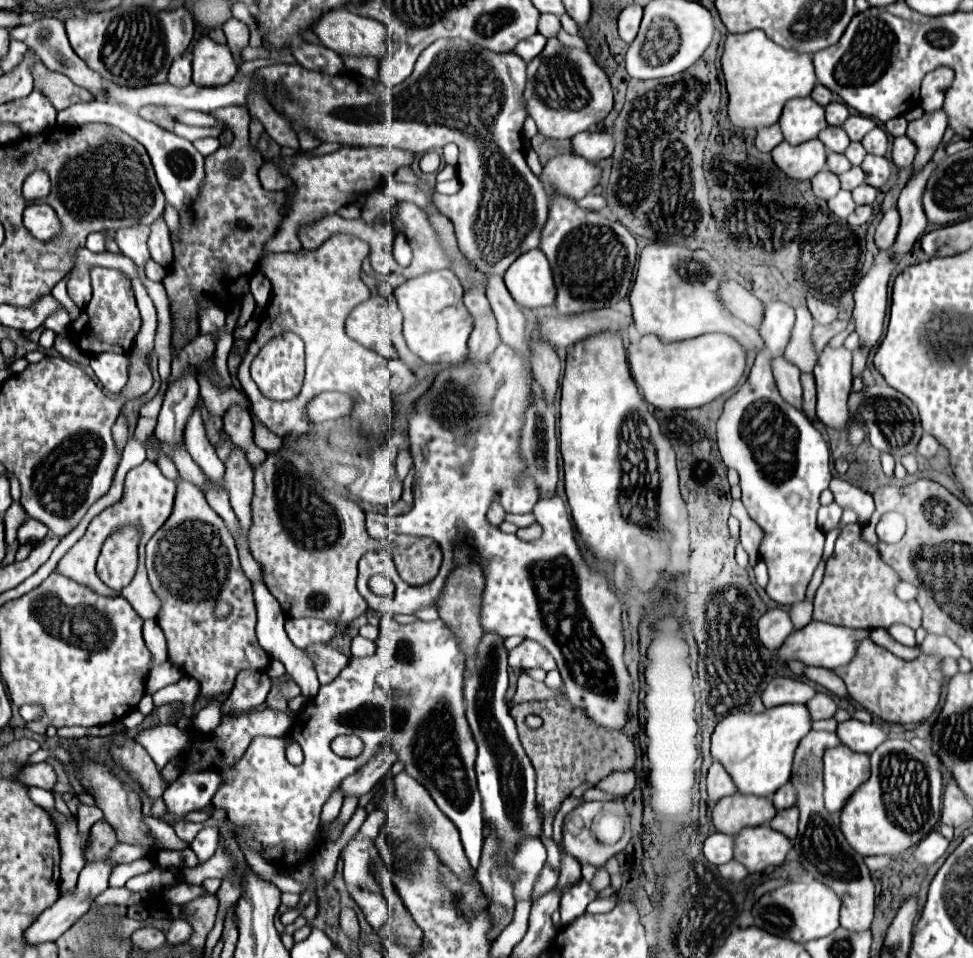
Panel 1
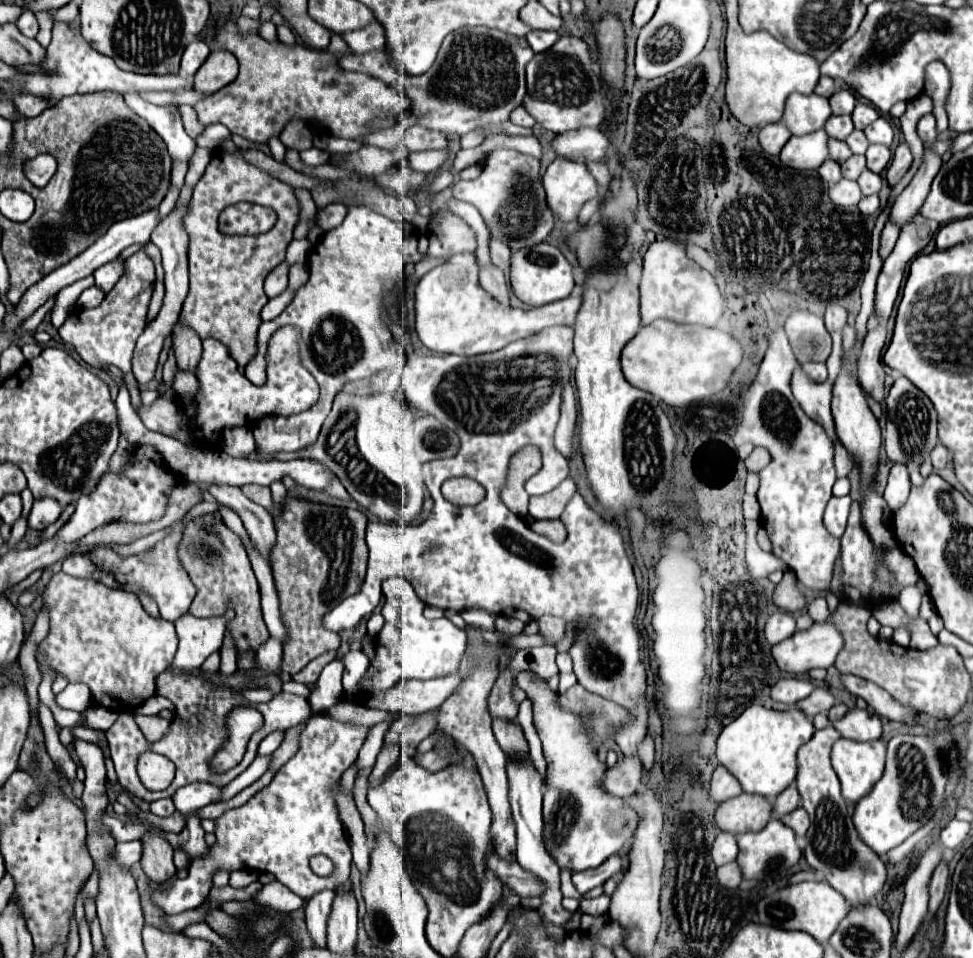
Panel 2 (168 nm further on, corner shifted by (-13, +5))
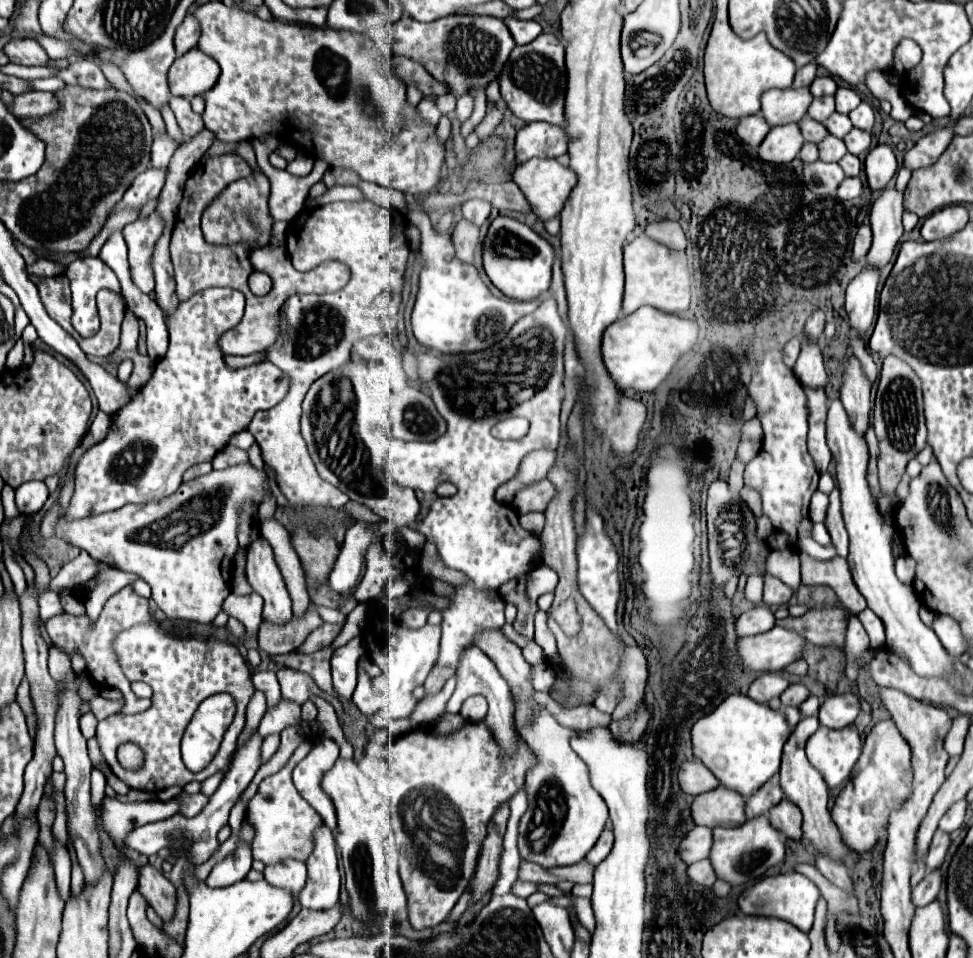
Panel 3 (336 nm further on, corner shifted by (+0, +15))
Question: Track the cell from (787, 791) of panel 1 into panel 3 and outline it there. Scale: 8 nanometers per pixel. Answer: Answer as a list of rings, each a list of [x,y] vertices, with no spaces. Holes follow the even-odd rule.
[[[774,776],[774,778],[768,780],[762,788],[758,788],[750,798],[746,798],[746,806],[744,806],[746,818],[752,820],[752,818],[756,818],[756,816],[766,814],[766,812],[768,812],[772,806],[776,806],[782,798],[784,798],[784,794],[782,794],[778,776]]]

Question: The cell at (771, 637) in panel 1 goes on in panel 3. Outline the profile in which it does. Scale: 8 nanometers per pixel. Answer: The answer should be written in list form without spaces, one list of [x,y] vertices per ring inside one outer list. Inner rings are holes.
[[[764,604],[750,608],[748,612],[740,614],[736,620],[736,634],[738,636],[754,636],[754,634],[762,634],[768,632],[770,628],[774,628],[776,618],[772,614],[772,610]]]

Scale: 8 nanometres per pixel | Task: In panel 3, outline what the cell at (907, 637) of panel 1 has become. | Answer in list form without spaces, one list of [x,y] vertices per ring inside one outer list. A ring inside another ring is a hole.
[[[900,556],[896,560],[896,576],[902,582],[910,582],[914,578],[914,570],[916,570],[916,560],[910,556]]]

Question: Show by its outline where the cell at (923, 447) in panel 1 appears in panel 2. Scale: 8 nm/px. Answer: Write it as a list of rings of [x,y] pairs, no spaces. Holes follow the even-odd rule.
[[[937,444],[937,446],[933,448],[931,460],[933,460],[933,466],[935,466],[935,468],[945,466],[945,462],[947,462],[947,452],[949,452],[949,450],[947,450],[943,444]]]

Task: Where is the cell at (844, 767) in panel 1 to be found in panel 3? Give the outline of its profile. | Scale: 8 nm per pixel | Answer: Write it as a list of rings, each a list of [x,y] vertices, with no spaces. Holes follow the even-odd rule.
[[[854,724],[842,730],[820,726],[806,742],[806,756],[822,774],[828,788],[836,788],[848,780],[860,752],[862,740]]]

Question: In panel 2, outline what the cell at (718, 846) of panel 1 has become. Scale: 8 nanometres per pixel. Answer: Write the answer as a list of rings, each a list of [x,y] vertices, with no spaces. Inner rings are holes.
[[[721,832],[715,842],[713,842],[713,862],[717,862],[717,866],[723,866],[723,864],[729,864],[737,858],[737,840],[735,840],[735,834],[729,834],[729,832]]]

